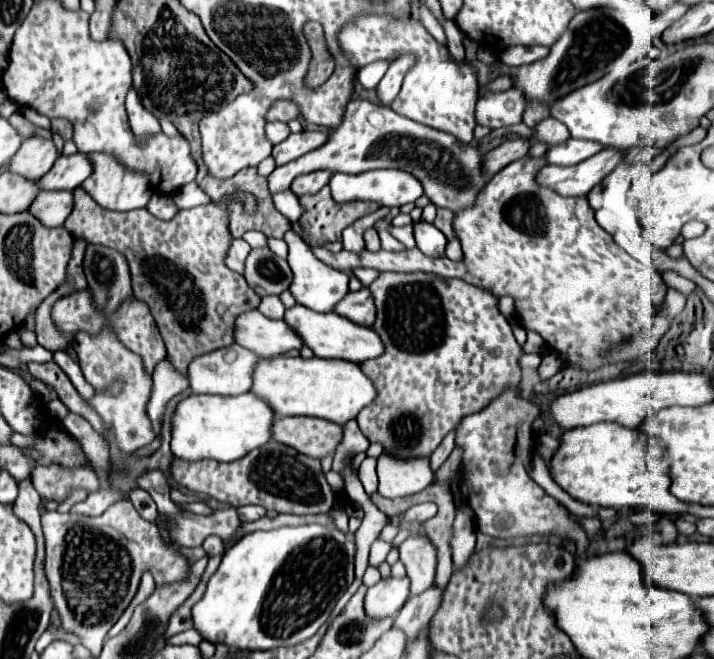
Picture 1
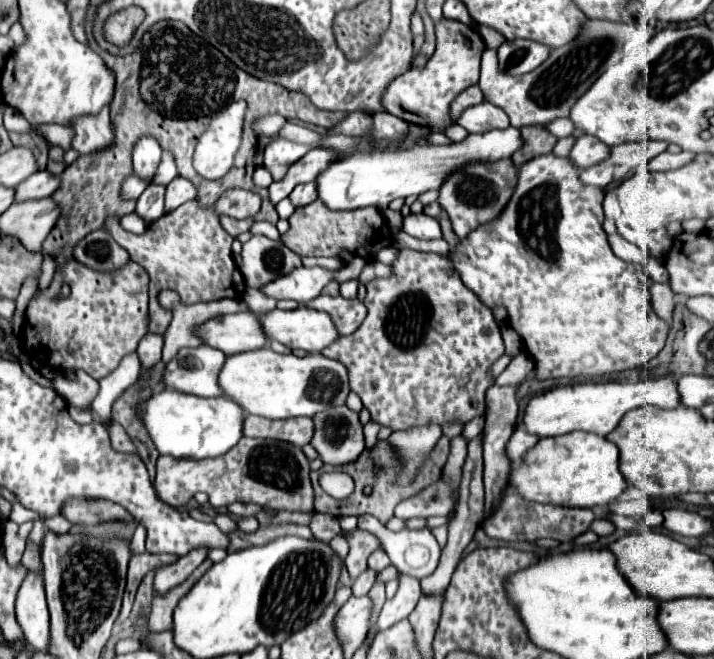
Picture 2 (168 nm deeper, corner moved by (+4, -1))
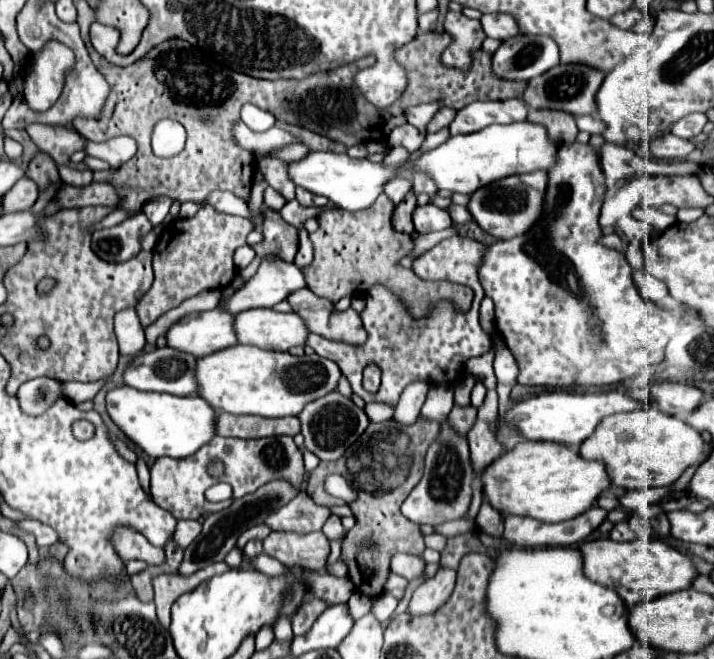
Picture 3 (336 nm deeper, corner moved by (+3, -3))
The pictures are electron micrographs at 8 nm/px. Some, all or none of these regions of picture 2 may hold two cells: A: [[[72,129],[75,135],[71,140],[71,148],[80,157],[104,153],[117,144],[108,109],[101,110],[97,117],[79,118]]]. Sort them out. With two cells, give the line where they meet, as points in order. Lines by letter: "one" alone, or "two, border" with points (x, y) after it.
A: one

